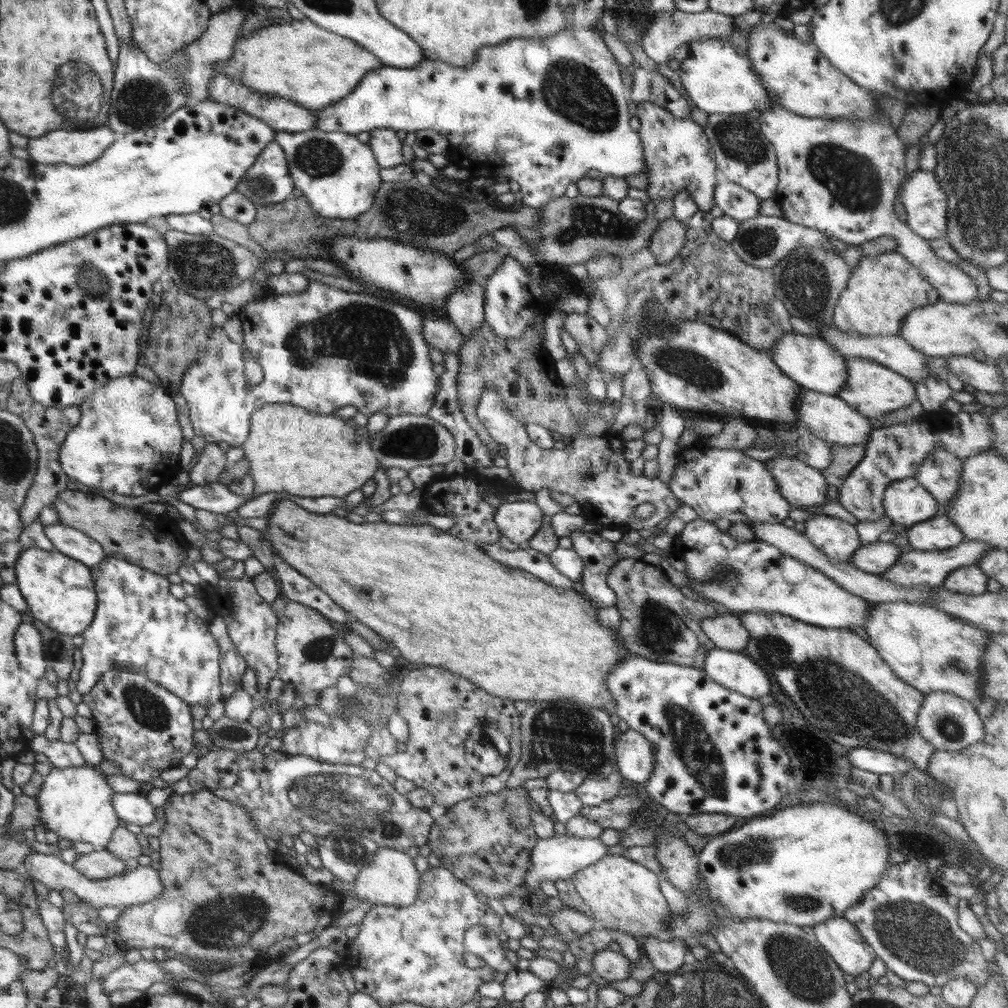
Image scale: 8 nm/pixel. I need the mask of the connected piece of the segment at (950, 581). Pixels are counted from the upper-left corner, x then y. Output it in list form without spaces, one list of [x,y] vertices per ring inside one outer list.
[[[977,565],[961,566],[946,577],[942,587],[953,593],[982,594],[987,591],[988,579],[989,576]]]

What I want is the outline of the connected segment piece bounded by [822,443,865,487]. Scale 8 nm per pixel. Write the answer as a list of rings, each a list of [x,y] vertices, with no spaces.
[[[834,443],[831,445],[833,454],[830,466],[822,470],[828,484],[839,487],[847,474],[862,460],[865,455],[865,444],[844,445]]]

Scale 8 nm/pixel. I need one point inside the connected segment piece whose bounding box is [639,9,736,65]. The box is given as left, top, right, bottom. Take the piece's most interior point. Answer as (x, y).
(667, 31)

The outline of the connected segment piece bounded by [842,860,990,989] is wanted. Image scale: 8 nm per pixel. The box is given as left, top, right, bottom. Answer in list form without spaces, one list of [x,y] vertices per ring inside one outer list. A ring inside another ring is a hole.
[[[920,860],[889,864],[889,869],[882,875],[878,884],[875,884],[874,888],[866,892],[856,905],[847,909],[842,915],[859,930],[877,954],[877,958],[881,958],[886,967],[905,981],[915,980],[929,987],[941,987],[953,978],[962,977],[973,982],[978,989],[984,986],[990,976],[989,963],[982,955],[976,939],[958,926],[958,912],[950,907],[944,885],[945,881],[940,876],[940,872],[930,870],[928,864]]]

